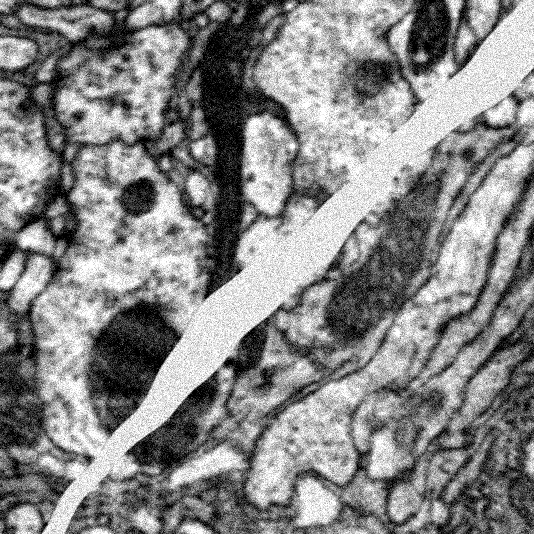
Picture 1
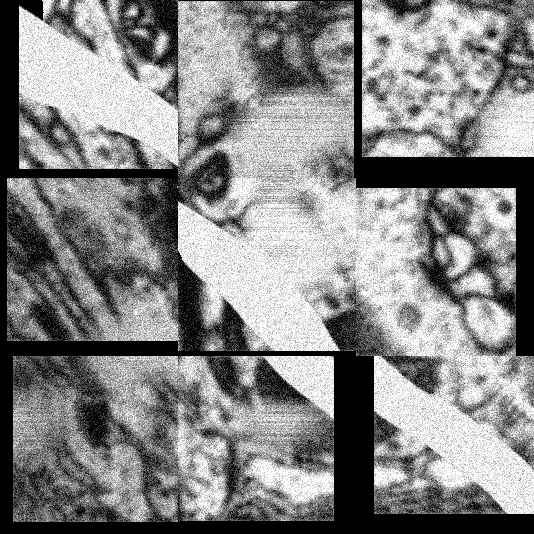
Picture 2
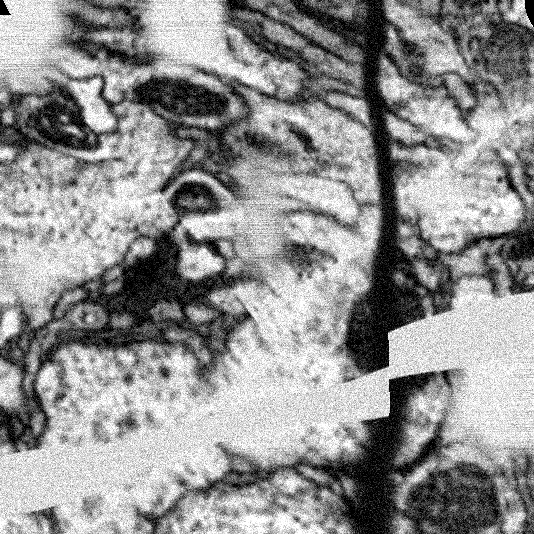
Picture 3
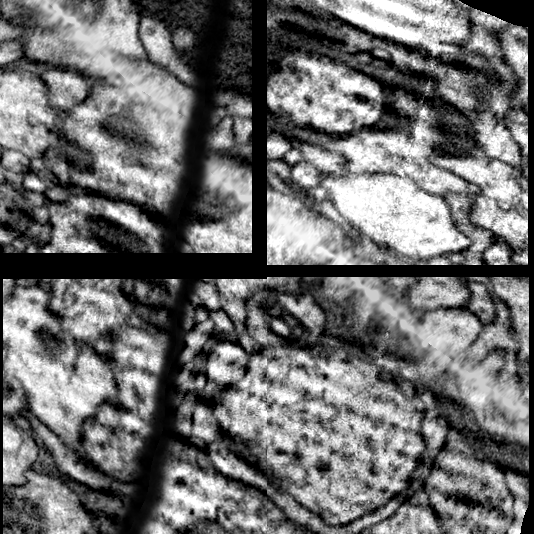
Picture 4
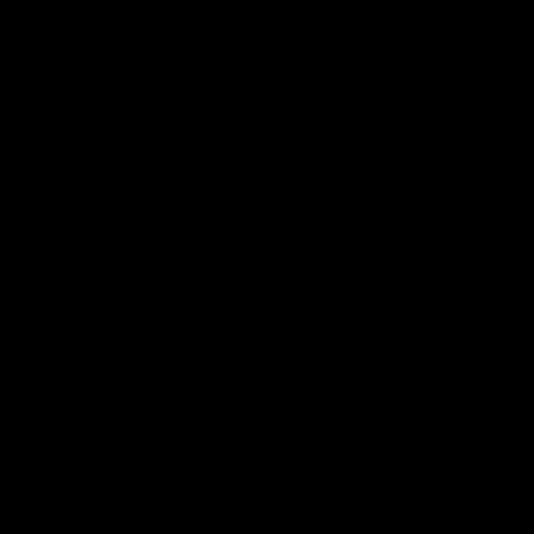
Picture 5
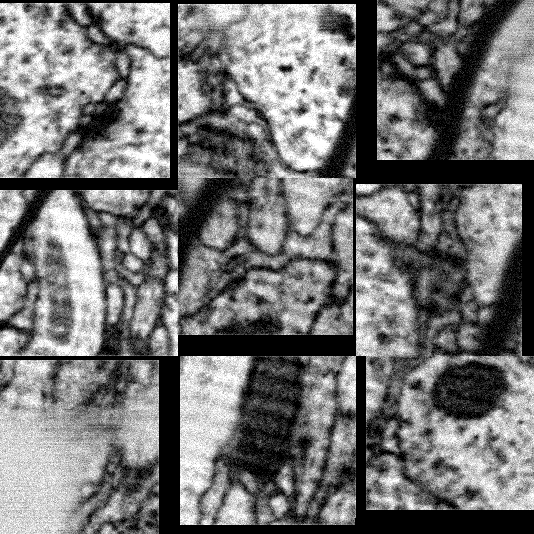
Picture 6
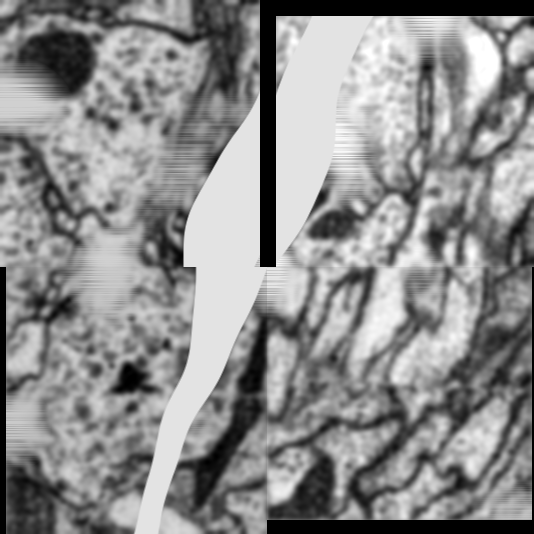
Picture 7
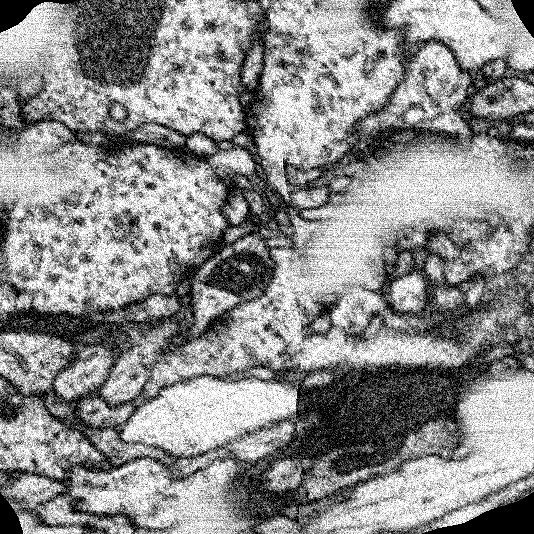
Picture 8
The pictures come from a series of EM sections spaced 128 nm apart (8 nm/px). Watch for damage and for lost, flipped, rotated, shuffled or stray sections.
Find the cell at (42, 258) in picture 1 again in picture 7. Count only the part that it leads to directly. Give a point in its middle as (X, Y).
(22, 356)

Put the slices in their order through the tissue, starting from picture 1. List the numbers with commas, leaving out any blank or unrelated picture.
1, 2, 3, 7, 6, 8, 4

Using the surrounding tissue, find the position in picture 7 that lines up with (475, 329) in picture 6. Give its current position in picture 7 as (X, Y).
(249, 97)

